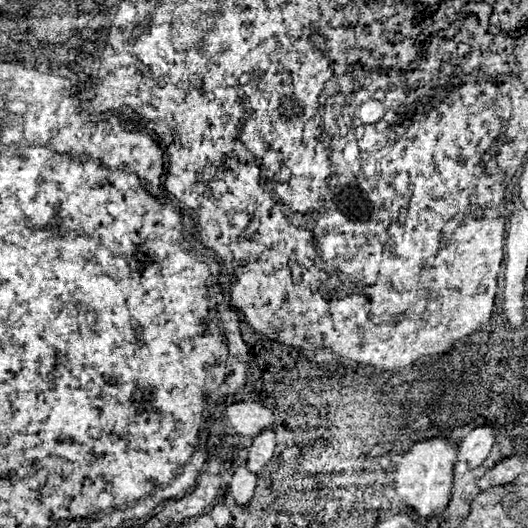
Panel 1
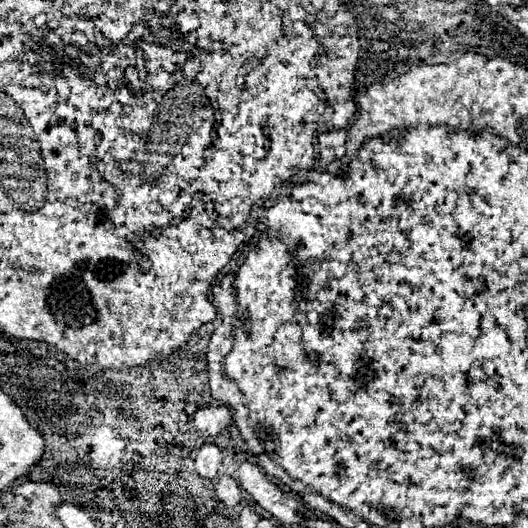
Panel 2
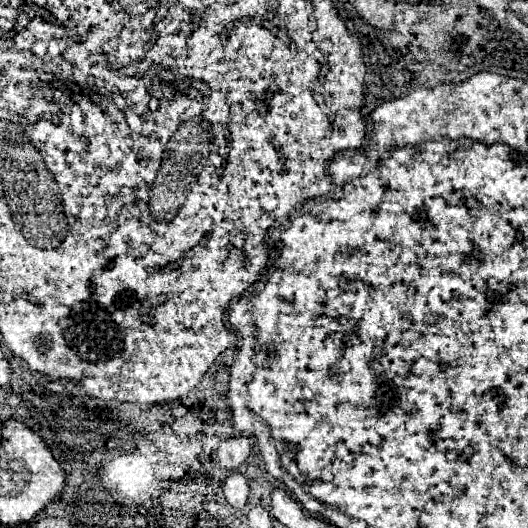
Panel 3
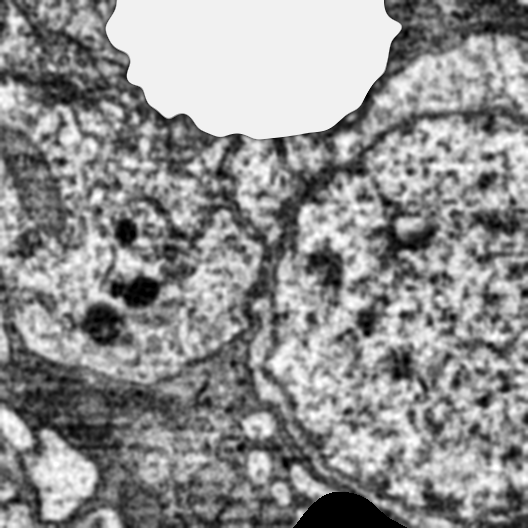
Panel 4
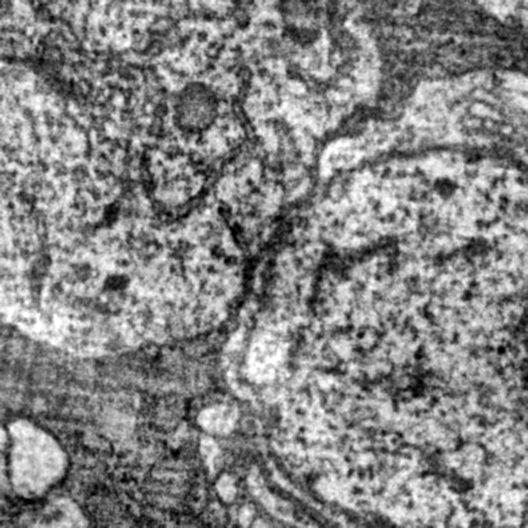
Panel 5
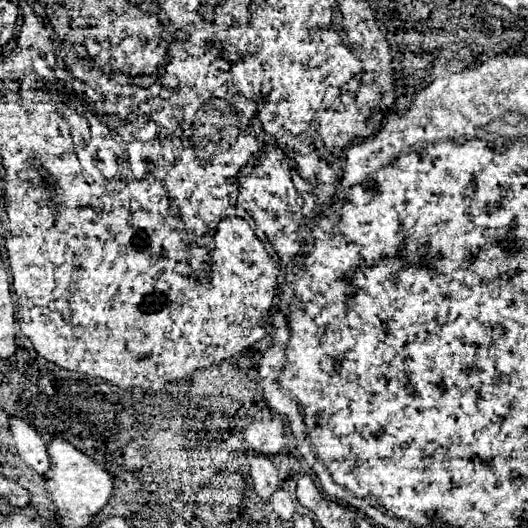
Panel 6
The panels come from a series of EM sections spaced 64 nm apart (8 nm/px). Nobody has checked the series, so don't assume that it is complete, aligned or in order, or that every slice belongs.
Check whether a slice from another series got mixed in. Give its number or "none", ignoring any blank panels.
none

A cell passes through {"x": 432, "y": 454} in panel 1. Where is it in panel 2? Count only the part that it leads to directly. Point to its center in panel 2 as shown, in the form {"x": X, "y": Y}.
{"x": 2, "y": 443}

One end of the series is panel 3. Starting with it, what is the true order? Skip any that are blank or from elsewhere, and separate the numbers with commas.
3, 2, 4, 6, 5, 1

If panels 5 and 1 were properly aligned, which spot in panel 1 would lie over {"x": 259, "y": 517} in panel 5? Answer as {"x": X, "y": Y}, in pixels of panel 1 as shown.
{"x": 206, "y": 521}

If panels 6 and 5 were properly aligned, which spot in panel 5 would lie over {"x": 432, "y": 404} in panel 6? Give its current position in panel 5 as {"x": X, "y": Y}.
{"x": 385, "y": 407}

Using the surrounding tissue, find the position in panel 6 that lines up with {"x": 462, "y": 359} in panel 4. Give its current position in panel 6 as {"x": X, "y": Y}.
{"x": 470, "y": 381}

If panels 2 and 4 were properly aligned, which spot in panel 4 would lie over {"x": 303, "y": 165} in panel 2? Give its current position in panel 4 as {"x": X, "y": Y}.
{"x": 320, "y": 166}

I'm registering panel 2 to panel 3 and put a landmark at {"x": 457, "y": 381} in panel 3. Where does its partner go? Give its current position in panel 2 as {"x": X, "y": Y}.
{"x": 432, "y": 366}

